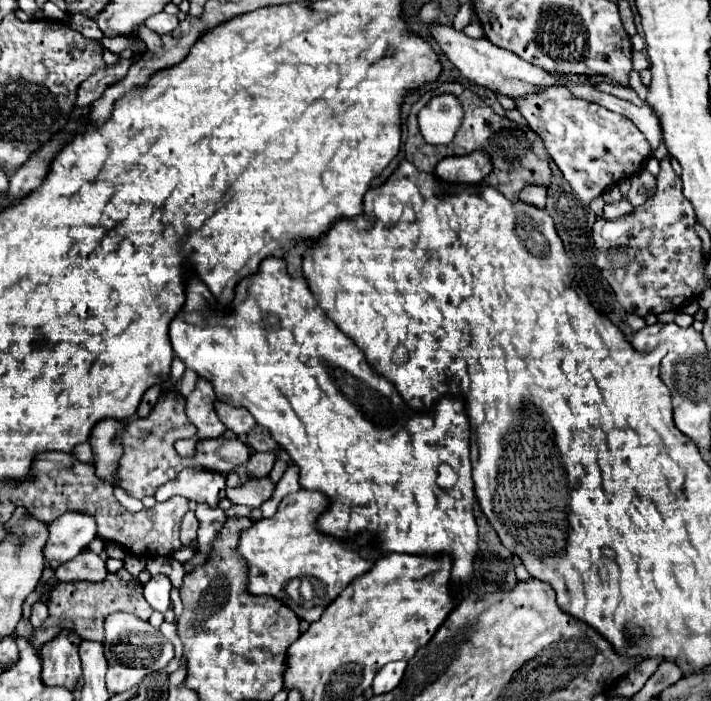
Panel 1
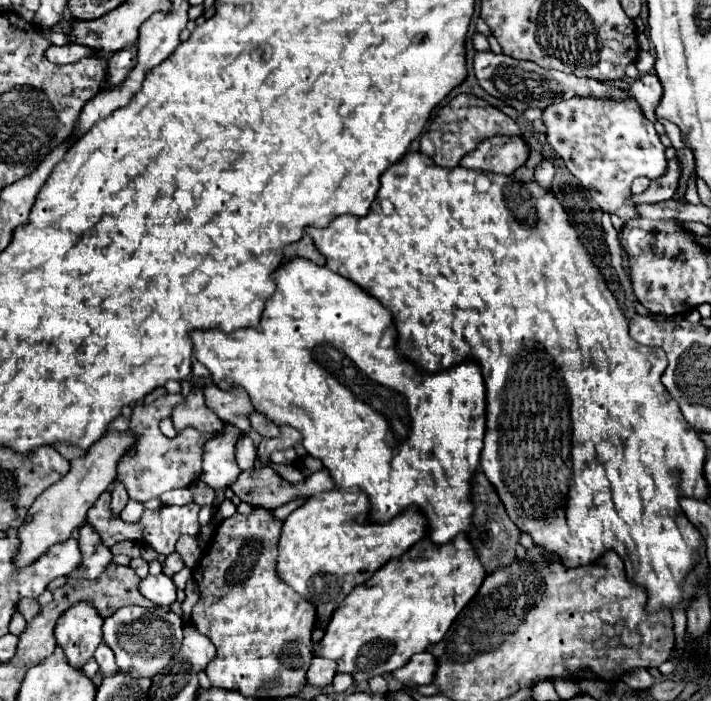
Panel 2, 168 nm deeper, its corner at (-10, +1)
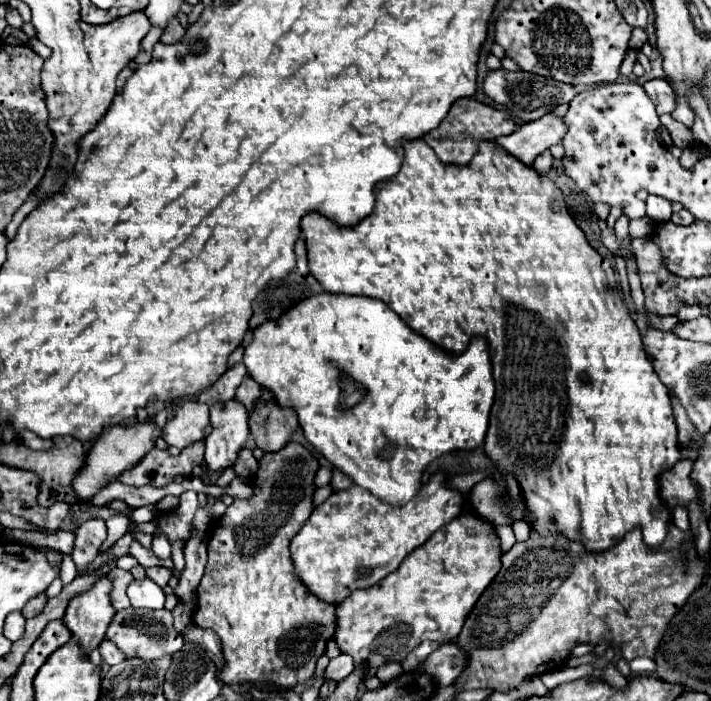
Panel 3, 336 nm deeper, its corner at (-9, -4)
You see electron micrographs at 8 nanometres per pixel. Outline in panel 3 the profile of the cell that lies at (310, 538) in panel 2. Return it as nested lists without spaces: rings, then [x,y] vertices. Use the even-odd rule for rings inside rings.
[[[435,473],[431,481],[423,485],[421,491],[405,507],[389,507],[389,503],[377,499],[371,491],[365,491],[357,485],[351,485],[343,491],[335,491],[325,503],[313,509],[311,517],[305,521],[299,533],[293,535],[289,543],[295,575],[317,599],[329,605],[337,605],[345,601],[355,589],[371,587],[379,583],[383,577],[387,577],[391,571],[395,571],[413,549],[423,545],[437,529],[441,529],[453,517],[457,517],[461,513],[461,505],[463,497],[457,491],[445,487],[443,473]]]

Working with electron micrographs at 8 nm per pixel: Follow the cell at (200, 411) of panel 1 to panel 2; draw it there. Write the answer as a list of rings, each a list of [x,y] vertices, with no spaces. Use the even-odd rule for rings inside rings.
[[[194,386],[188,398],[174,408],[172,422],[174,422],[176,432],[182,432],[184,428],[194,428],[198,432],[222,430],[222,420],[206,406],[202,388],[198,386]]]

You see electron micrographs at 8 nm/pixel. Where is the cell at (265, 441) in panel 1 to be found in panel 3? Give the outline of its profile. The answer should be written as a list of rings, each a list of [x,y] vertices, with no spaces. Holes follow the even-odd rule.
[[[243,379],[241,387],[237,387],[237,395],[235,395],[235,401],[241,403],[249,413],[255,411],[257,403],[261,401],[261,387],[257,383],[253,383],[253,379]]]

